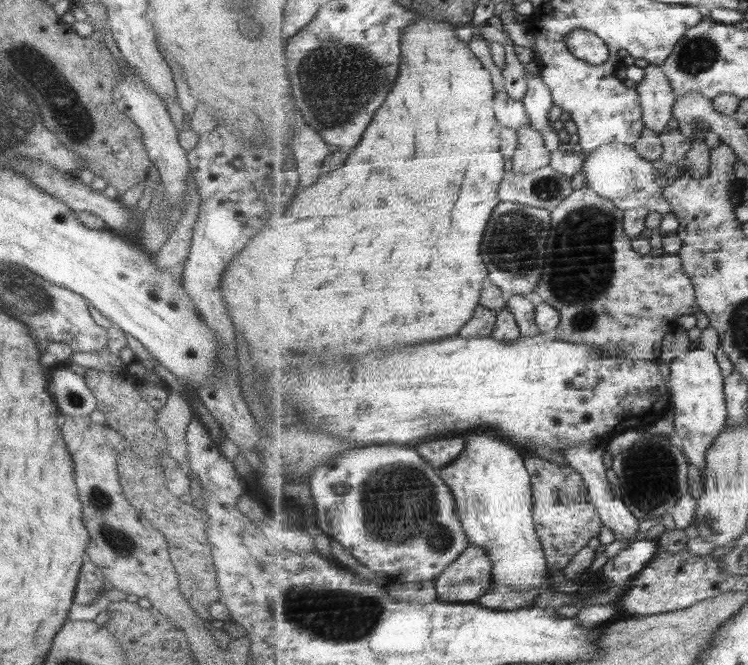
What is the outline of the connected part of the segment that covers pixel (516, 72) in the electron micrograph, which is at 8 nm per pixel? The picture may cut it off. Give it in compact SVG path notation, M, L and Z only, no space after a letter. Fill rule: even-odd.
M502 30L506 34L507 44L505 48L505 69L502 70L502 76L504 77L504 90L511 98L515 100L523 100L527 94L527 79L525 79L525 65L521 63L521 60L517 58L517 52L515 52L515 44L513 40L509 38L507 30Z

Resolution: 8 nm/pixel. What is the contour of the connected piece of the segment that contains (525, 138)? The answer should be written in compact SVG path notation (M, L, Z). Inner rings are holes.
M523 125L518 134L519 148L513 155L510 169L516 174L530 174L549 166L552 150L547 148L542 132L532 125Z

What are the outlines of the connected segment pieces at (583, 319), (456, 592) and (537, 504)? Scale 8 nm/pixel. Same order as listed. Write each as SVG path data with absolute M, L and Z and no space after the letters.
M590 187L574 190L552 212L552 232L547 244L545 271L534 293L537 301L553 306L561 314L561 322L555 332L546 336L587 344L599 348L609 358L631 360L658 360L663 350L663 338L678 328L681 316L693 315L703 320L703 328L710 326L710 319L697 305L696 285L685 272L684 262L677 255L652 256L633 249L632 240L625 235L625 214L609 200L602 198Z
M469 545L453 564L434 582L439 601L473 603L492 588L493 561L479 545Z
M524 453L525 464L532 474L534 494L534 522L540 536L548 565L563 570L573 556L583 550L591 538L599 536L604 522L597 507L591 503L587 482L573 467L556 464L537 456Z

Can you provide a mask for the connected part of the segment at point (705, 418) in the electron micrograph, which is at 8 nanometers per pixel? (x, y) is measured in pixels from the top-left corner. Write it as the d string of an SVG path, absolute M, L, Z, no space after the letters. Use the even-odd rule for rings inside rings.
M690 348L669 364L671 367L670 390L676 434L683 444L683 453L688 461L700 471L707 466L707 455L717 436L730 422L726 399L725 380L714 352L703 348Z

